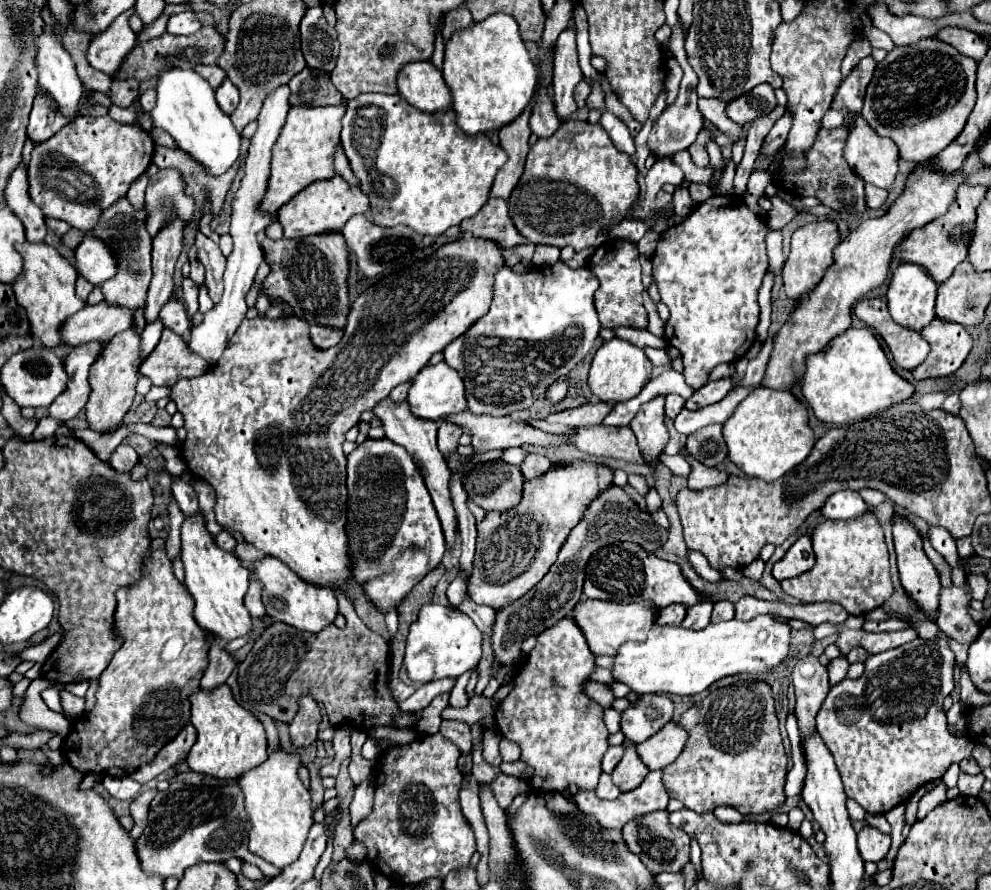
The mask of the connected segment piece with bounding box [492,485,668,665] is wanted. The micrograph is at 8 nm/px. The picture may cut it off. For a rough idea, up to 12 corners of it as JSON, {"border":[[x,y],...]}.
{"border":[[612,485],[572,529],[558,561],[496,611],[492,651],[520,661],[522,641],[572,613],[596,549],[656,551],[668,531]]}

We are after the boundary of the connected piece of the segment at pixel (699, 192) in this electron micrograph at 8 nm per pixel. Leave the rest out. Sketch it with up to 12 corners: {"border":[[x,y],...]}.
{"border":[[690,183],[690,195],[696,203],[712,197],[712,189],[704,183]]}

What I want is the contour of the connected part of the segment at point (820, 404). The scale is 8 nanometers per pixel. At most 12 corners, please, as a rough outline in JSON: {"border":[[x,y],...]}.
{"border":[[870,329],[806,357],[802,395],[844,425],[906,401]]}

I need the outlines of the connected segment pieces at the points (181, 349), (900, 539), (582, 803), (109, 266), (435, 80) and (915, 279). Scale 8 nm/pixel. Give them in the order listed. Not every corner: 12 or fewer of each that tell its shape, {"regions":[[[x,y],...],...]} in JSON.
{"regions":[[[164,329],[140,365],[154,385],[172,387],[210,365],[182,335]],[[896,515],[900,583],[916,609],[938,611],[938,573],[916,527]],[[650,771],[618,799],[579,790],[575,803],[600,825],[622,829],[632,817],[666,809],[662,771]],[[90,235],[76,249],[76,269],[94,285],[118,273],[108,243]],[[432,61],[406,63],[398,93],[420,111],[444,111],[452,95]],[[914,263],[892,273],[892,319],[922,331],[936,315],[936,281]]]}

